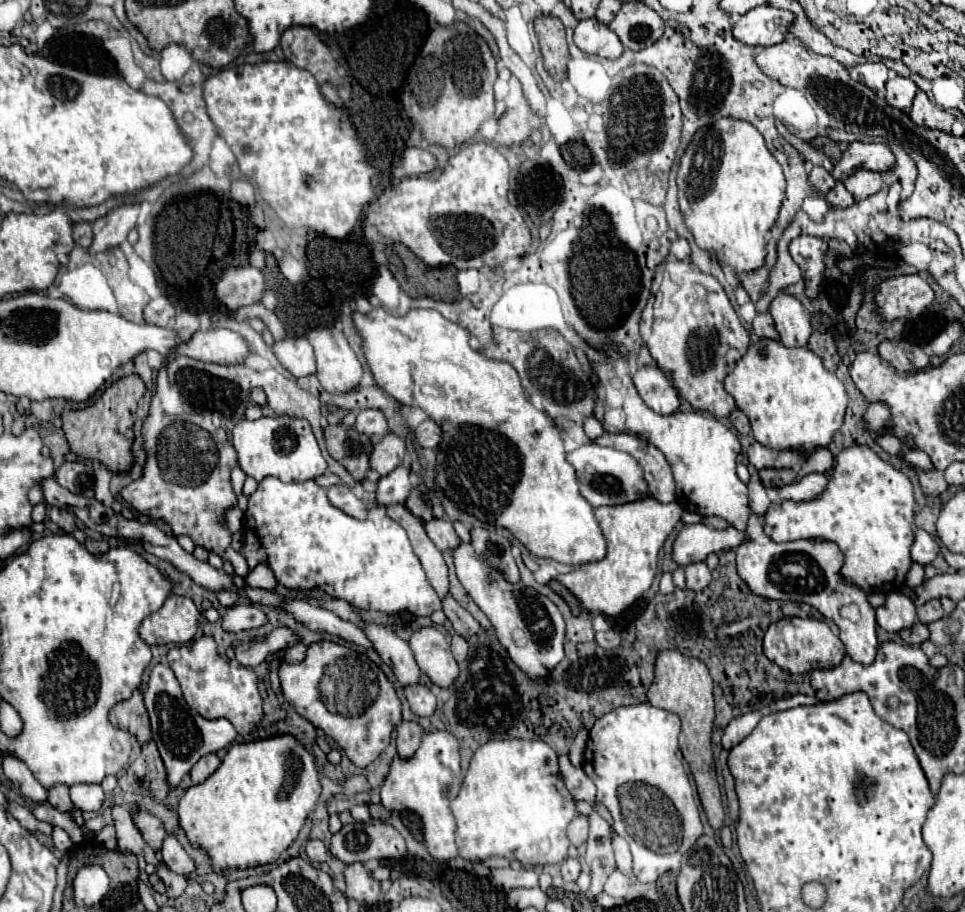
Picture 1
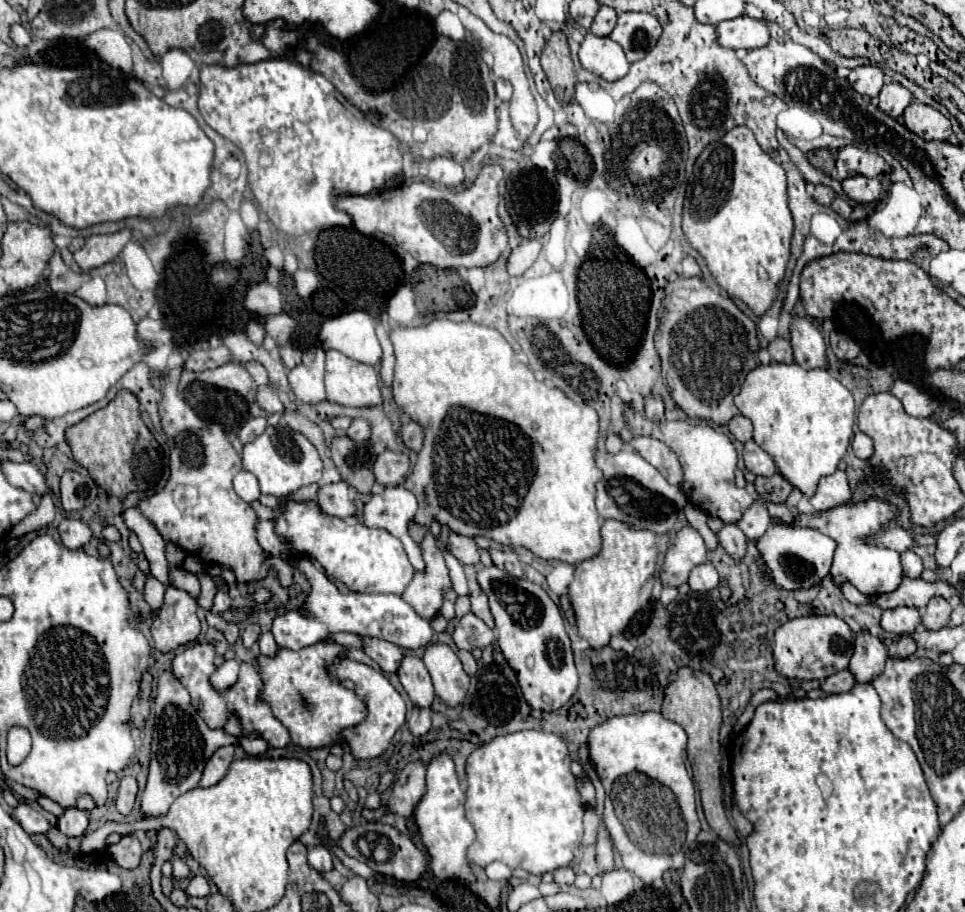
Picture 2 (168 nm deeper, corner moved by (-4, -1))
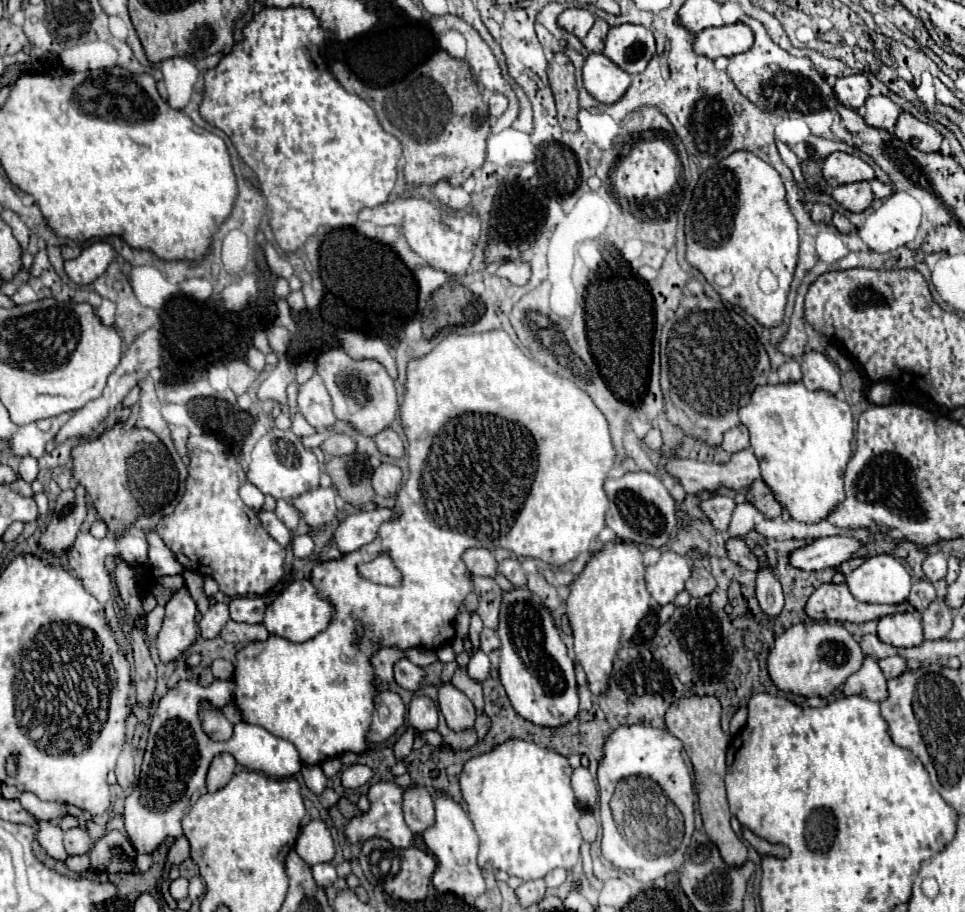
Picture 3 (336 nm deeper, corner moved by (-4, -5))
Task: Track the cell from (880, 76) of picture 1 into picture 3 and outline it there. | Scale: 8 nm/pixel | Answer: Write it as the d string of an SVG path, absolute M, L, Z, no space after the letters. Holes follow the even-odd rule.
M864 74L844 76L834 84L834 92L844 106L858 110L864 106L866 98L870 94L870 82Z

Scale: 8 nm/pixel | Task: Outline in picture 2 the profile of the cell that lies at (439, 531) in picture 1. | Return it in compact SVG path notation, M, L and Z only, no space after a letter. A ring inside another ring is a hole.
M450 532L448 550L462 564L470 564L470 566L478 566L480 564L480 548L476 546L476 542L472 538L466 538L466 536L460 536L460 534Z

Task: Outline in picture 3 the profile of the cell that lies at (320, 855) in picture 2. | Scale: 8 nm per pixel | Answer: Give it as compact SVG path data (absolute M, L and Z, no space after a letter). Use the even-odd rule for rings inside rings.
M314 864L312 866L312 874L314 874L314 880L322 888L328 888L330 884L336 882L336 870L334 870L332 864Z

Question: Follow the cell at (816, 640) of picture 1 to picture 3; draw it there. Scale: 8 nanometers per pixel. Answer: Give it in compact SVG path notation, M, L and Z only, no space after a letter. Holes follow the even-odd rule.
M840 622L794 624L776 638L776 646L768 656L768 672L772 682L792 694L828 696L844 680L860 668L864 654L854 636Z

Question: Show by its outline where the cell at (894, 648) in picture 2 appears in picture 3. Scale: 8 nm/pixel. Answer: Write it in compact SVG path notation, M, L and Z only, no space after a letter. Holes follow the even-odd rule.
M890 656L890 658L882 658L880 660L880 668L884 672L886 678L892 676L900 676L900 672L906 670L906 660L902 656Z

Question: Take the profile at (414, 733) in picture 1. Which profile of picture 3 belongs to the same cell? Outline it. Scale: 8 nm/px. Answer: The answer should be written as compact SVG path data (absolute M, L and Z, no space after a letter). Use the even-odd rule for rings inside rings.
M412 784L406 788L402 810L404 810L404 820L412 832L422 834L426 828L432 826L434 800L432 800L432 794L424 786Z

